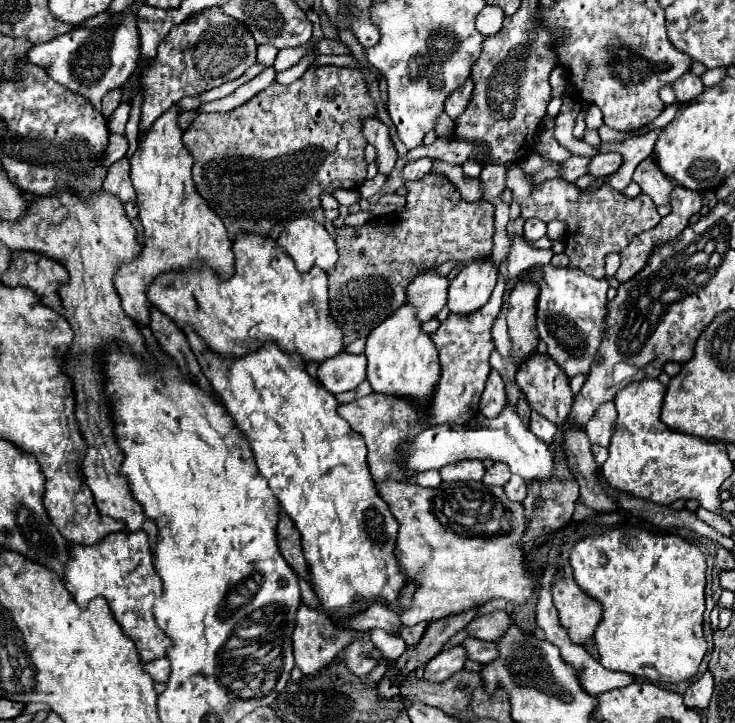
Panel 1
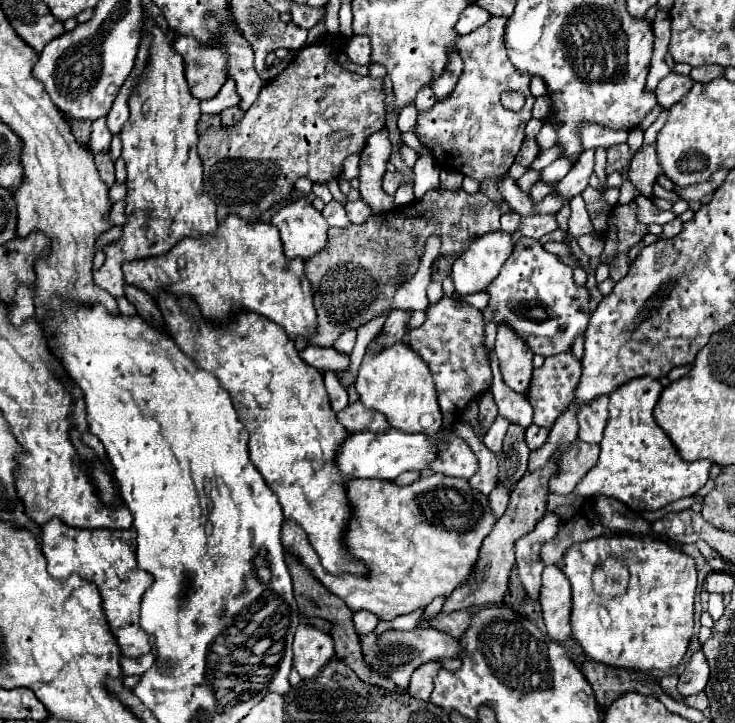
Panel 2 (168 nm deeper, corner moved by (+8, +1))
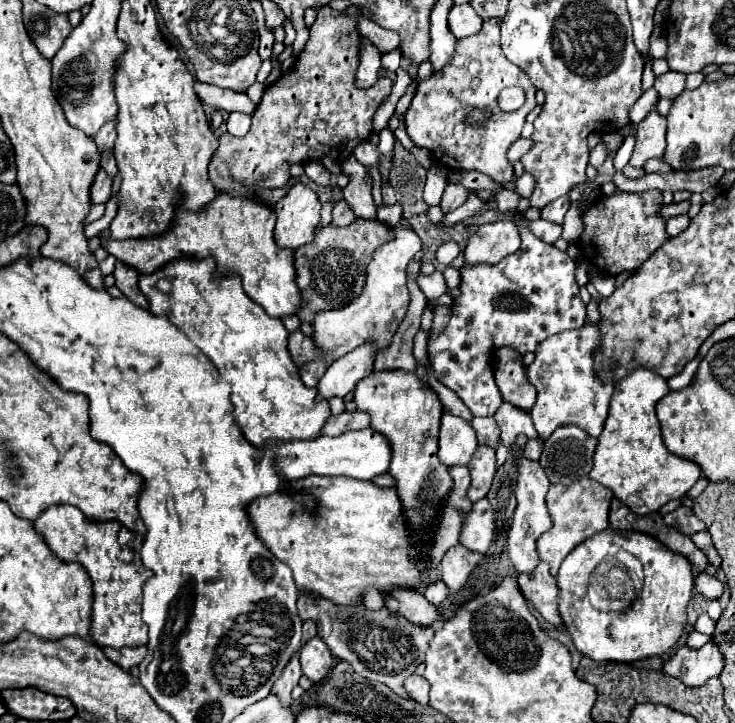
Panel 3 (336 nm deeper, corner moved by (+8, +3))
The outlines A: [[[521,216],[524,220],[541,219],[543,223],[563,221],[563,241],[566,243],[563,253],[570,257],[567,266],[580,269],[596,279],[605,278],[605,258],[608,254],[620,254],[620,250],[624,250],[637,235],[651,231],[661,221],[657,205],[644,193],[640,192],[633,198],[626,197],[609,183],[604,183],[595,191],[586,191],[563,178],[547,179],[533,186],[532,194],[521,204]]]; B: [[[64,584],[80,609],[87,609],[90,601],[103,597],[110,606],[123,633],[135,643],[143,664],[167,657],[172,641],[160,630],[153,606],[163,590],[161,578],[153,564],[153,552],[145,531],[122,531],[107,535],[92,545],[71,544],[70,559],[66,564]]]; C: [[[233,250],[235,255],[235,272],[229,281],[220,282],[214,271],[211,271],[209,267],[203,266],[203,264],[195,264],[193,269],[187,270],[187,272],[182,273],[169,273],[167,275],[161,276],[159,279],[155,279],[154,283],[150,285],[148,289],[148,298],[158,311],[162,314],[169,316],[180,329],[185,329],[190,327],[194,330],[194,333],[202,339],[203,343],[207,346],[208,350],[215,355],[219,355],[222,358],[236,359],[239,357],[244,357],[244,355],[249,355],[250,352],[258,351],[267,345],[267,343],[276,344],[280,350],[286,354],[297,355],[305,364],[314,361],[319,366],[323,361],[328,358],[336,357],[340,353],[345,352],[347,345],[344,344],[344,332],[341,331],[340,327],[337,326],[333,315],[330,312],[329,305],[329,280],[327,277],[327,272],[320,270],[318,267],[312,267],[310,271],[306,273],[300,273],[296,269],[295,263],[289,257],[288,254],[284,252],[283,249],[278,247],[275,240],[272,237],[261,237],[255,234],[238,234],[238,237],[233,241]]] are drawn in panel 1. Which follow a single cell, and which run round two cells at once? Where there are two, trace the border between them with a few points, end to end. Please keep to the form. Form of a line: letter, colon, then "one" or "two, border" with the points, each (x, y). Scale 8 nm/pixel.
A: one
B: one
C: one

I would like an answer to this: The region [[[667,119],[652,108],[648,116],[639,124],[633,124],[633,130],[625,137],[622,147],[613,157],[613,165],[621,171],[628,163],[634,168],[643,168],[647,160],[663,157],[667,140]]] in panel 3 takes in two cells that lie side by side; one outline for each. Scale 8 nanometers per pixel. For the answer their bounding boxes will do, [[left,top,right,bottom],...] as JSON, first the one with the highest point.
[[629,107,667,169],[613,124,639,171]]

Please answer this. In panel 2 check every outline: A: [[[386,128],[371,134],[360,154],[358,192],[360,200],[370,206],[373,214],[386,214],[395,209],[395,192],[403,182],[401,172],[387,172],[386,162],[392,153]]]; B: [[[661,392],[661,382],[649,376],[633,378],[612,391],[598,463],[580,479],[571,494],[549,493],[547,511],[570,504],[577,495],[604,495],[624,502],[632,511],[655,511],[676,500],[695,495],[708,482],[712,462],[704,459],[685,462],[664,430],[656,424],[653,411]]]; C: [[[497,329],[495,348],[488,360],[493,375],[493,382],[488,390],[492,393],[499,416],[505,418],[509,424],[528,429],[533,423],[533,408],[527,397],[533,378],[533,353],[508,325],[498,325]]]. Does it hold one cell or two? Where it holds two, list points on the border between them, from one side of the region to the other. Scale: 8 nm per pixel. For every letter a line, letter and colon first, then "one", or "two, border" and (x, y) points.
A: two, border (386, 171), (382, 176), (382, 188), (392, 196)
B: one
C: two, border (494, 350), (503, 381), (511, 389), (526, 395)

